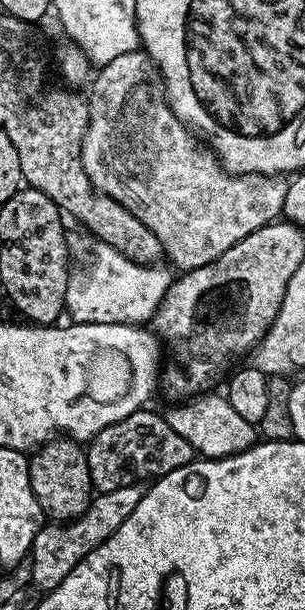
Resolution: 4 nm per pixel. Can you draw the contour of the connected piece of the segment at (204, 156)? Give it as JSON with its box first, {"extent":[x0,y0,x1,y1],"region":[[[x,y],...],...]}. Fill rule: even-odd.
{"extent":[82,48,288,271],"region":[[[139,48],[132,52],[124,52],[124,56],[116,56],[116,60],[112,60],[107,66],[101,67],[93,75],[89,90],[90,123],[82,141],[82,163],[84,164],[84,170],[88,172],[90,183],[94,185],[95,190],[107,194],[124,208],[128,208],[128,212],[132,212],[132,216],[136,216],[136,220],[148,224],[150,231],[156,234],[160,240],[163,255],[167,259],[171,258],[169,261],[175,267],[178,265],[177,269],[179,271],[195,270],[204,264],[212,264],[217,258],[224,256],[224,252],[228,252],[228,248],[232,248],[232,244],[240,244],[240,240],[244,240],[244,236],[252,236],[252,232],[256,232],[256,228],[264,228],[282,214],[284,196],[288,185],[287,179],[272,174],[232,174],[225,170],[221,162],[218,161],[218,155],[210,149],[209,145],[185,122],[178,119],[166,97],[166,85],[162,83],[162,73],[158,70],[158,65],[146,55],[145,50]]]}

